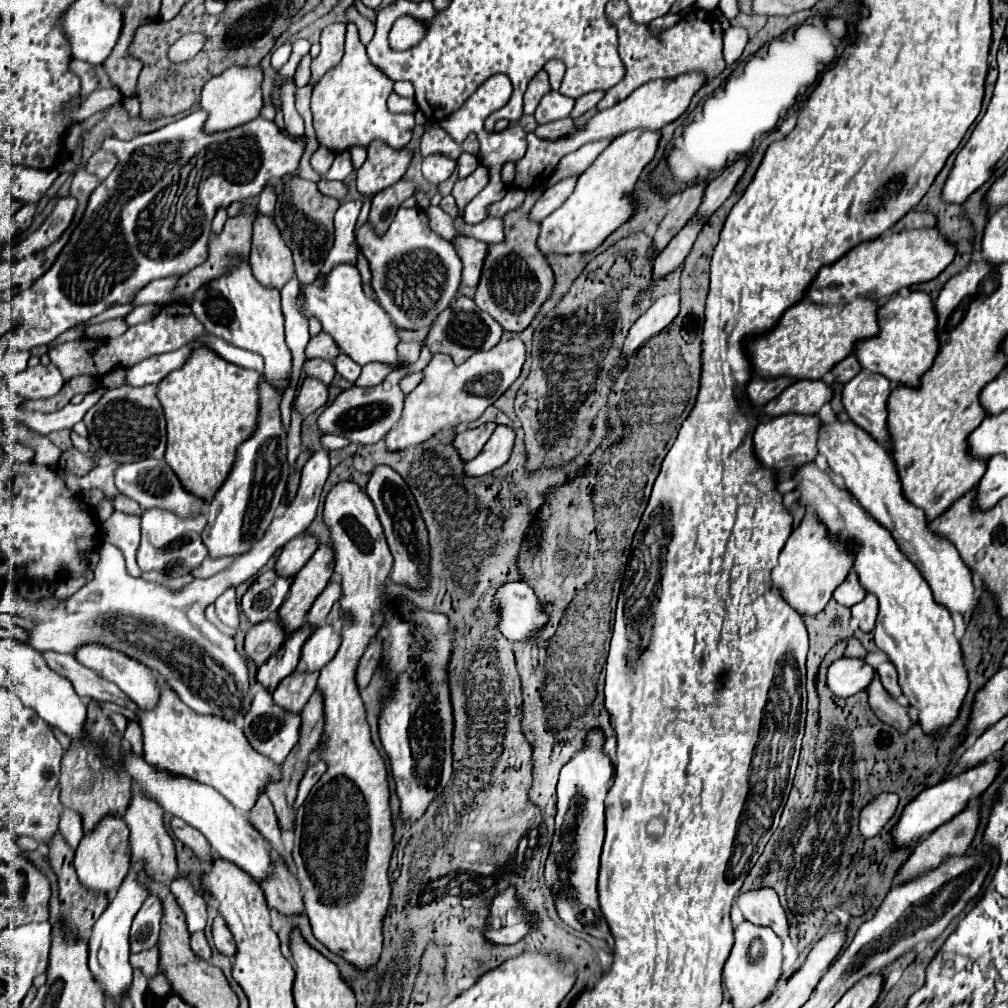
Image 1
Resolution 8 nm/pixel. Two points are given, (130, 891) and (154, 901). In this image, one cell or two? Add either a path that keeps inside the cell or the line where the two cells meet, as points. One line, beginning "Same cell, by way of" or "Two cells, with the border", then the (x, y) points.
Two cells, with the border (131, 954), (131, 926), (134, 917), (138, 914), (140, 907), (142, 907), (144, 901), (146, 901), (146, 899), (149, 897), (149, 894)

